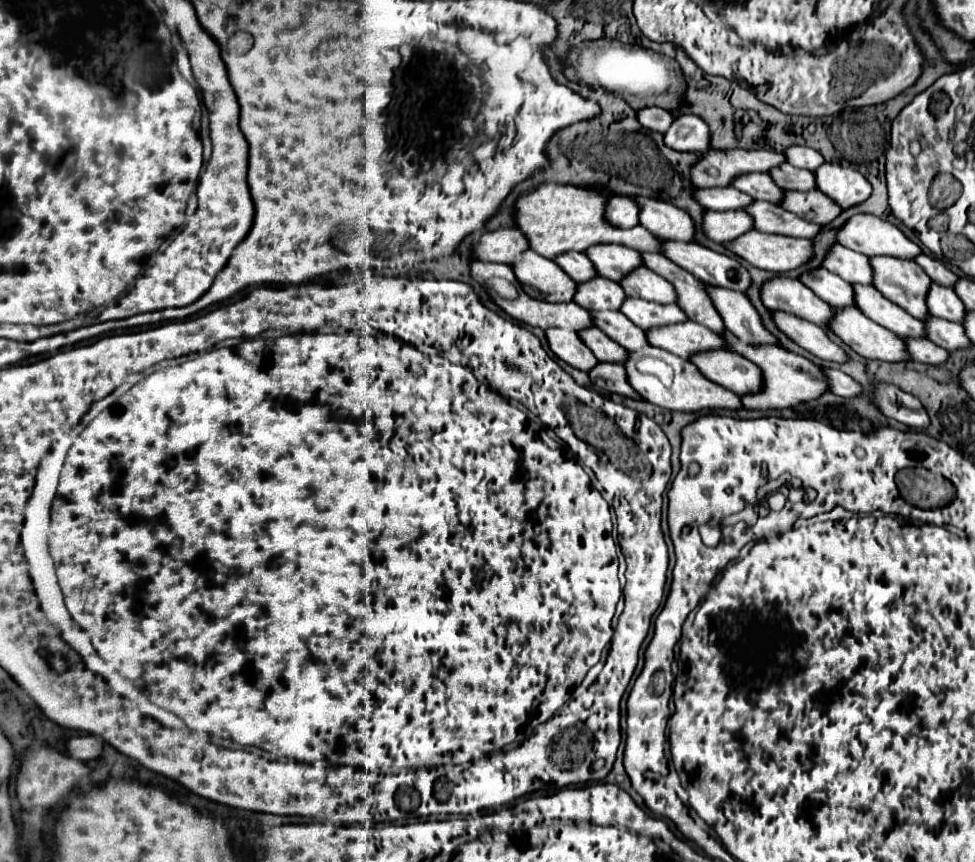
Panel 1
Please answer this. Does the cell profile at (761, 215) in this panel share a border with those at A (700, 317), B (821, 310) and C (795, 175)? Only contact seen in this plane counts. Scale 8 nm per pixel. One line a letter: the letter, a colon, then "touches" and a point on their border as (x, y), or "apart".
A: apart
B: apart
C: apart

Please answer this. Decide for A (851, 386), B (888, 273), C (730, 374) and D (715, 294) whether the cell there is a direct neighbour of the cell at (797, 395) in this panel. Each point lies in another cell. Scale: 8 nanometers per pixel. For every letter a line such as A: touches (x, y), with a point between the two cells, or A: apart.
A: touches (824, 378)
B: apart
C: touches (753, 364)
D: touches (748, 341)

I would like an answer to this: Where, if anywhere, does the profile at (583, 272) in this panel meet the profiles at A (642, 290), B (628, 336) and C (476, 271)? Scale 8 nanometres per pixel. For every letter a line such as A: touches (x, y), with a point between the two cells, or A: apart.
A: apart
B: apart
C: apart

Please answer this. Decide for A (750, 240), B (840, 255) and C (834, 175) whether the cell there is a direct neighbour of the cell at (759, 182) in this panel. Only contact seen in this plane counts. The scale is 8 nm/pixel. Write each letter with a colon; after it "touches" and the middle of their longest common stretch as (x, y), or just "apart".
A: apart
B: apart
C: apart

